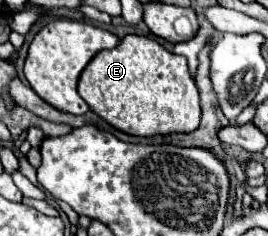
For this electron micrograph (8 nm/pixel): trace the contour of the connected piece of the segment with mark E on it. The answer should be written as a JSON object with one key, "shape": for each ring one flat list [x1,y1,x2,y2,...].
{"shape":[[126,35,116,49,100,51,82,71,78,81,78,93,88,103,88,107,100,115,106,123,110,123,114,129,136,135,136,137,148,137,148,135,170,135,170,133,192,133,200,125,200,101,198,101,198,89,194,85,194,79,190,77,186,59,180,55,174,55,166,51,160,43,138,37,138,35]]}

